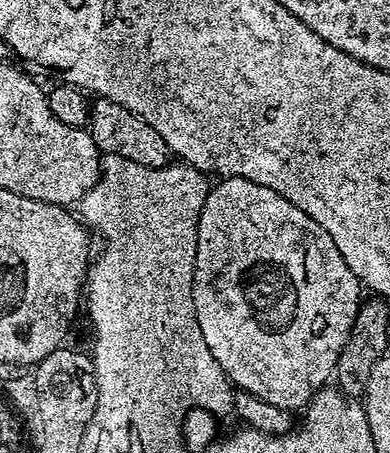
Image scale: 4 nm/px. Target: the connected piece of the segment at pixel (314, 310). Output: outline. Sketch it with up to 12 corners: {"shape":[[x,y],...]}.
{"shape":[[224,177],[196,323],[231,385],[305,410],[364,300],[332,235]]}

